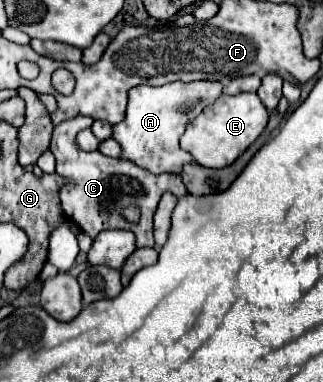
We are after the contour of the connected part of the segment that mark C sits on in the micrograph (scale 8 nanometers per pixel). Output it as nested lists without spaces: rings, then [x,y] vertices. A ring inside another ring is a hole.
[[[79,115],[59,123],[53,131],[49,151],[57,159],[57,175],[63,175],[73,181],[73,185],[63,185],[59,189],[59,199],[61,199],[65,217],[71,223],[79,225],[79,229],[89,237],[97,237],[97,233],[105,229],[129,229],[137,237],[137,247],[153,247],[153,215],[161,195],[165,191],[187,193],[185,185],[181,183],[179,175],[171,175],[171,173],[153,175],[127,159],[111,159],[99,151],[85,153],[77,145],[77,133],[92,124],[91,117]],[[129,203],[135,203],[141,207],[141,221],[137,225],[121,219],[121,209],[127,207]]]

